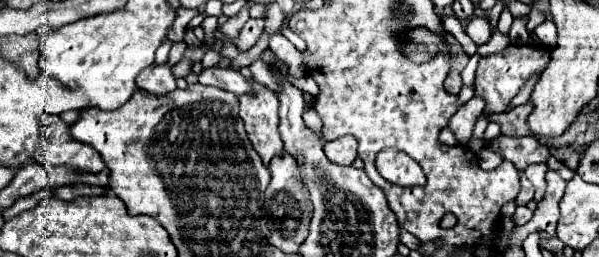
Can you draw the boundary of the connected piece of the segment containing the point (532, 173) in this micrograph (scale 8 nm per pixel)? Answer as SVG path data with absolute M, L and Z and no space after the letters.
M539 163L539 165L531 165L525 169L525 175L527 179L533 183L535 187L535 201L539 203L545 195L545 173L547 173L547 165L545 163Z

